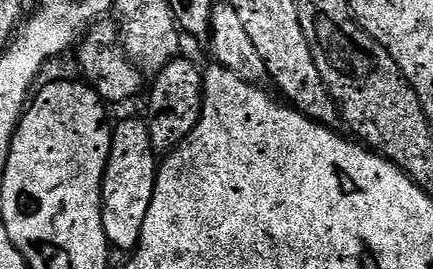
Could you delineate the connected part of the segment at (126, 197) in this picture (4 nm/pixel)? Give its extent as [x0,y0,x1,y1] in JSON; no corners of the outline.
[101,118,151,252]

